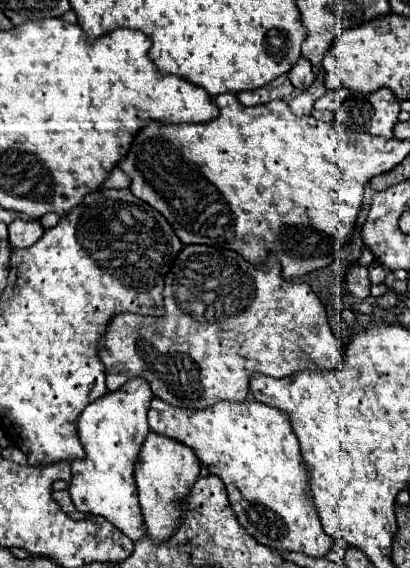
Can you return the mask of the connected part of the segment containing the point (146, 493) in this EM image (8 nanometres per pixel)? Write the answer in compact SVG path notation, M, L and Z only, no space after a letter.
M152 431L148 433L136 463L136 483L138 483L140 507L144 513L148 537L154 537L154 541L164 543L172 537L176 527L182 525L182 515L186 511L180 509L180 505L184 503L192 485L196 483L198 473L200 473L200 461L190 447L174 439L162 437L158 433Z

